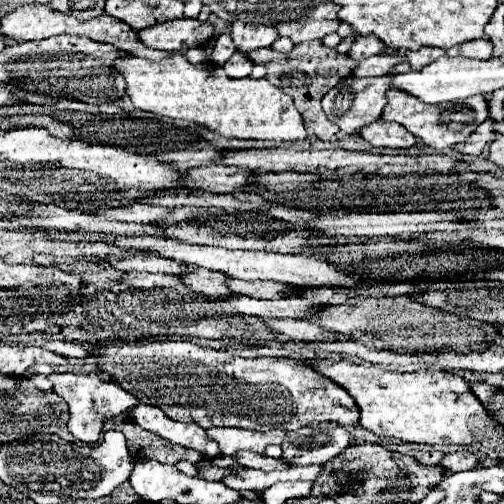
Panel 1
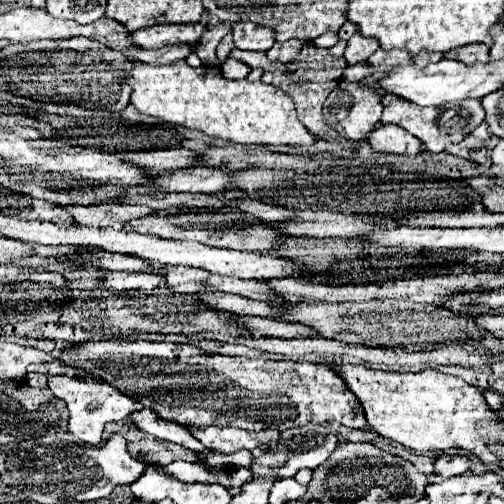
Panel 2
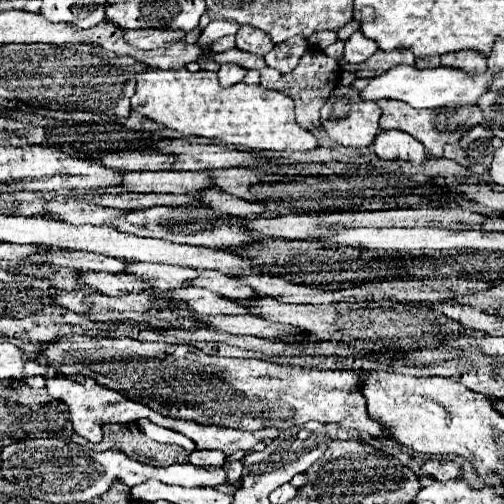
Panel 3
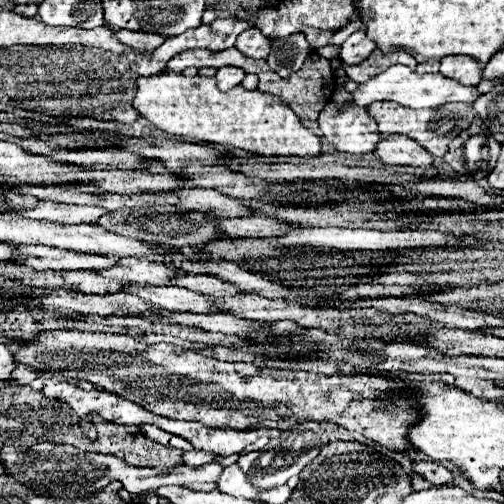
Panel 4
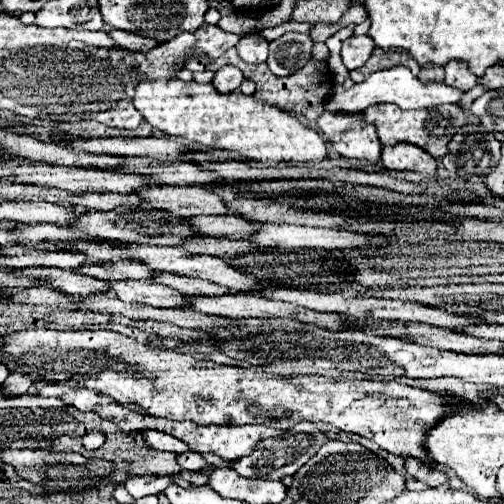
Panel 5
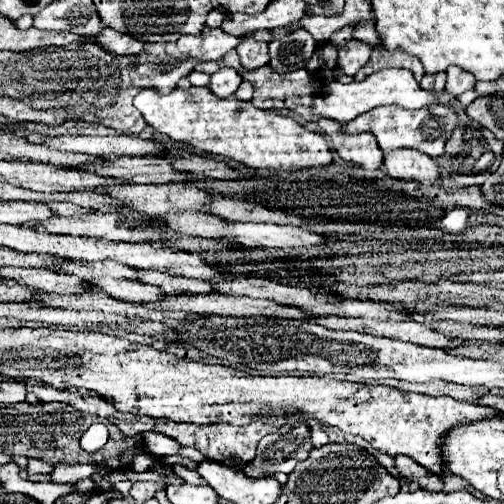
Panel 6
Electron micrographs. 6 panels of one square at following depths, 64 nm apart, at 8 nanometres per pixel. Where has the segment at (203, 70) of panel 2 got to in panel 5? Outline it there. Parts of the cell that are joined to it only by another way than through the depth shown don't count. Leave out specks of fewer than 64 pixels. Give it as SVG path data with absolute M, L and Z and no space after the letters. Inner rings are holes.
M178 78L142 80L136 86L134 108L150 126L162 130L164 134L194 140L204 148L236 150L248 160L320 162L328 154L320 134L312 128L306 128L294 114L272 108L270 104L260 104L254 94L242 94L240 90L220 94L212 82L198 84L194 80L184 82Z

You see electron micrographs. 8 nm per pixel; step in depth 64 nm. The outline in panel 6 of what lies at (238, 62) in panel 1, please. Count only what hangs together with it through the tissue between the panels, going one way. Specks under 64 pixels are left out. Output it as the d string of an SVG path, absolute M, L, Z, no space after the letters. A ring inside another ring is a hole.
M220 68L216 74L212 74L208 88L218 98L228 98L238 90L240 84L242 84L242 76L234 68Z

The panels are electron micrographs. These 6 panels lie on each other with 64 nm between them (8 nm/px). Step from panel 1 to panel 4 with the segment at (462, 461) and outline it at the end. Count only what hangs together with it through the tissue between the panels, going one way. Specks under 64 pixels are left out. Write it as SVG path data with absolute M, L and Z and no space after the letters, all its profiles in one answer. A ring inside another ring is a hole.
M434 460L416 462L414 464L414 472L418 472L420 476L424 476L434 486L444 486L444 484L450 484L452 482L452 472L444 464L434 462Z

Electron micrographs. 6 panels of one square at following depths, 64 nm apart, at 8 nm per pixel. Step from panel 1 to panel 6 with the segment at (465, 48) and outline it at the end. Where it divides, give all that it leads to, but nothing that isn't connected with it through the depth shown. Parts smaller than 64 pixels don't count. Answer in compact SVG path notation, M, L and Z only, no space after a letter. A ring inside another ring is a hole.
M456 66L448 68L448 70L446 70L446 74L448 74L446 90L448 90L448 92L452 92L454 96L460 96L460 94L462 94L462 92L466 92L466 90L472 90L472 88L474 88L474 84L476 84L476 78L474 78L470 72L464 72L464 70L456 68Z

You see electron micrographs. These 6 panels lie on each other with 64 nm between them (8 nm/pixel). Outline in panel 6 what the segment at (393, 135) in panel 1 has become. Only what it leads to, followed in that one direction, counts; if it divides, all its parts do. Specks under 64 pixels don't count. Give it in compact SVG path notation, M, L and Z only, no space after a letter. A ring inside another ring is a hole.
M398 148L396 152L386 152L384 166L388 170L388 176L392 178L420 180L426 186L440 182L438 164L430 156L424 156L414 148Z

